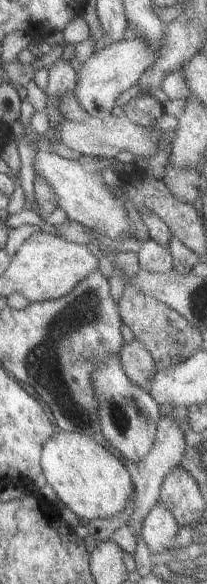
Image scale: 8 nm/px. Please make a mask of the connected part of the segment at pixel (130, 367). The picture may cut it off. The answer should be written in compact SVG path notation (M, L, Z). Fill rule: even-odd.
M135 338L129 344L123 343L118 352L118 359L127 378L147 393L149 379L156 366L142 343Z

